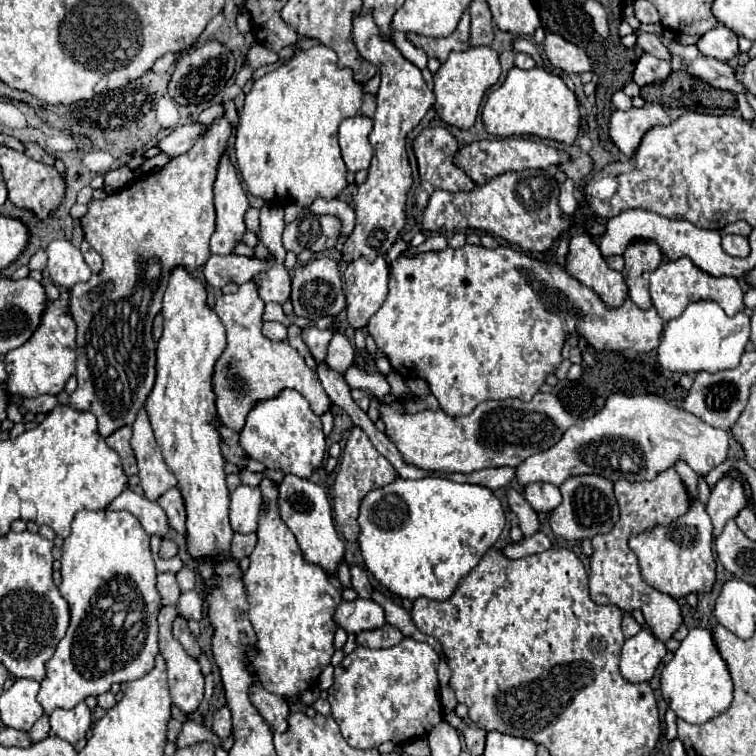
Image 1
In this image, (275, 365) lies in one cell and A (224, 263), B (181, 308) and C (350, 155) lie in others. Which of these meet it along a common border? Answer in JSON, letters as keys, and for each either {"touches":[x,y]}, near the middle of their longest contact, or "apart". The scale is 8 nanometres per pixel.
{"A":{"touches":[245,282]},"B":{"touches":[217,359]},"C":"apart"}

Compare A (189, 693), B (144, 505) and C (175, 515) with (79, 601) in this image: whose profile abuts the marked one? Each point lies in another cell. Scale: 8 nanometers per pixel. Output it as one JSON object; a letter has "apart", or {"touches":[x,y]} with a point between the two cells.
{"A":{"touches":[158,629]},"B":{"touches":[133,516]},"C":"apart"}

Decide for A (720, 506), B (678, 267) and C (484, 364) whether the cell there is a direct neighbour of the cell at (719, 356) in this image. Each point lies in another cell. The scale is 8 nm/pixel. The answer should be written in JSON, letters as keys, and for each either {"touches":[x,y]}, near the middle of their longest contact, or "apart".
{"A":"apart","B":{"touches":[706,300]},"C":{"touches":[659,337]}}

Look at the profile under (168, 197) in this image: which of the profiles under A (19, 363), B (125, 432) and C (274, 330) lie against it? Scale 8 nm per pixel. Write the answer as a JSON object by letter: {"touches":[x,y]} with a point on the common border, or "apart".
{"A":{"touches":[76,354]},"B":{"touches":[118,428]},"C":"apart"}

